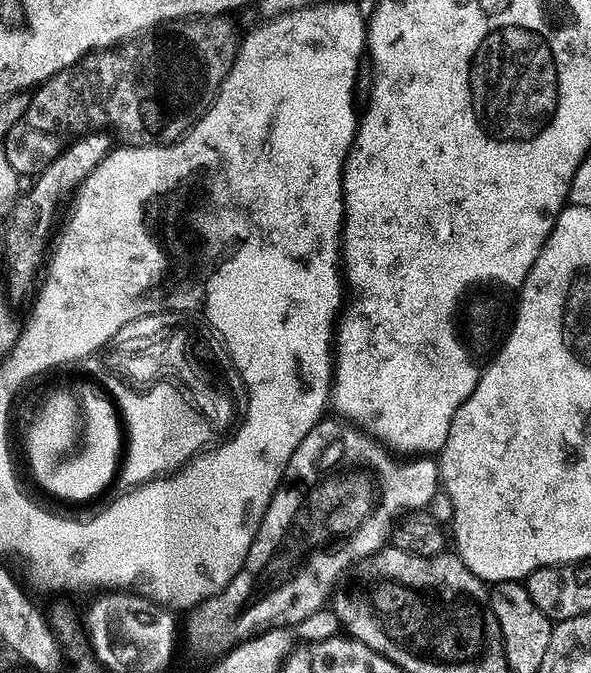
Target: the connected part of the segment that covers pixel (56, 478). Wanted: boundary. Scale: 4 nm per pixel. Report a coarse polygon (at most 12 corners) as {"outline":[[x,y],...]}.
{"outline":[[99,384],[50,393],[24,436],[33,478],[94,499],[122,460]]}

